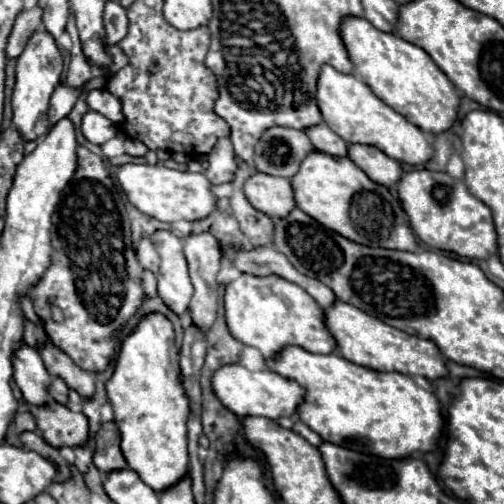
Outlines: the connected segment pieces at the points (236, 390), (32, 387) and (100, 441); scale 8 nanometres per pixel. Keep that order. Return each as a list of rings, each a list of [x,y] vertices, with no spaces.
[[[235,363],[235,365],[223,365],[213,375],[213,391],[221,399],[221,403],[233,411],[239,417],[267,417],[267,419],[279,419],[279,417],[295,417],[299,405],[305,399],[305,389],[293,381],[287,379],[275,371],[249,371],[247,367]]]
[[[23,343],[13,353],[13,367],[15,367],[15,383],[21,389],[27,403],[39,407],[51,401],[49,397],[51,377],[49,373],[45,373],[45,365],[41,365],[37,349],[31,349]]]
[[[103,423],[97,433],[97,451],[95,451],[95,465],[103,473],[111,473],[117,469],[125,469],[127,461],[119,447],[119,431],[115,423]]]

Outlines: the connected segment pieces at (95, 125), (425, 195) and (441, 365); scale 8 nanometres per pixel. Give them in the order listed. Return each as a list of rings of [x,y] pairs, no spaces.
[[[87,111],[81,123],[81,131],[87,141],[101,145],[117,135],[117,125],[97,111]]]
[[[417,169],[401,177],[397,193],[413,231],[425,245],[465,259],[489,259],[491,255],[497,255],[497,233],[491,209],[481,199],[473,197],[461,179],[447,173]]]
[[[335,301],[333,307],[325,309],[325,323],[337,341],[337,353],[361,367],[373,371],[397,371],[403,375],[421,375],[429,381],[449,375],[445,359],[433,341],[399,331],[349,303]]]

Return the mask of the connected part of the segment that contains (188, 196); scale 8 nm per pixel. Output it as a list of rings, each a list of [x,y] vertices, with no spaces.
[[[127,163],[121,165],[117,171],[117,179],[127,193],[131,205],[135,205],[145,215],[151,215],[159,221],[173,223],[173,221],[197,221],[205,219],[217,205],[217,199],[213,195],[213,185],[203,173],[191,173],[191,171],[175,171],[161,165],[135,165]]]

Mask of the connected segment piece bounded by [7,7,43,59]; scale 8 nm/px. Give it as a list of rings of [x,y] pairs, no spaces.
[[[33,7],[29,11],[21,11],[15,19],[13,31],[9,35],[9,43],[7,43],[7,55],[9,57],[19,57],[29,41],[29,37],[39,29],[41,25],[41,17],[43,17],[43,9],[41,7]]]

